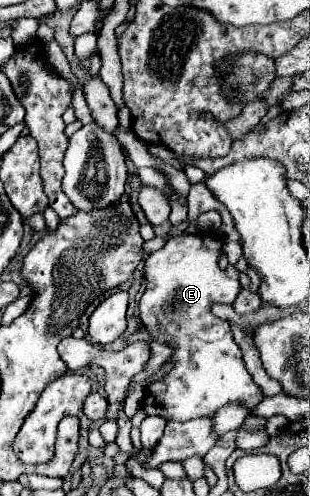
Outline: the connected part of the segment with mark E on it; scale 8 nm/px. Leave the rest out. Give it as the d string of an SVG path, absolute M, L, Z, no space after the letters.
M201 232L193 236L181 234L169 238L161 250L149 254L149 258L145 260L143 276L147 280L147 288L139 300L139 320L143 328L151 334L151 338L173 348L173 354L169 358L173 368L161 380L151 382L147 386L147 394L143 400L143 410L147 414L159 414L167 420L187 422L191 418L213 418L221 406L231 402L241 402L247 408L255 408L263 400L261 388L253 382L251 374L245 368L243 354L233 342L231 326L211 314L213 304L231 304L237 298L237 292L241 290L239 274L221 270L217 266L221 244L223 240L215 232Z

